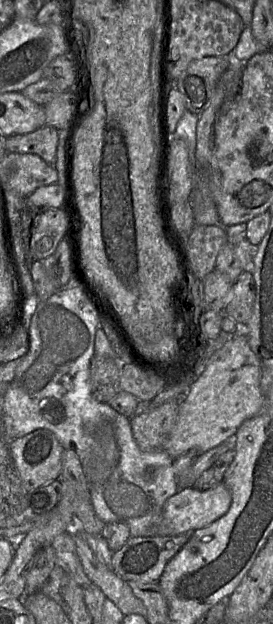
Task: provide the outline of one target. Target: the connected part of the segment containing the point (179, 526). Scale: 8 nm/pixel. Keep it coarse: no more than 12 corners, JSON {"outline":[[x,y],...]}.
{"outline":[[223,482],[179,489],[163,506],[157,536],[192,533],[229,510]]}

